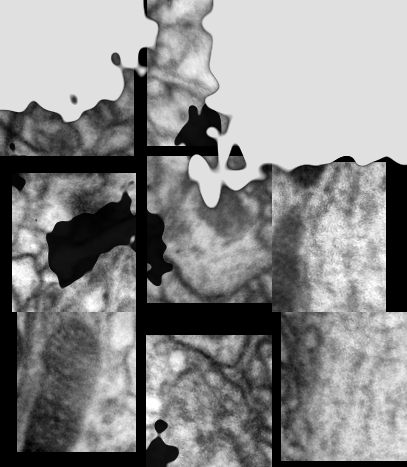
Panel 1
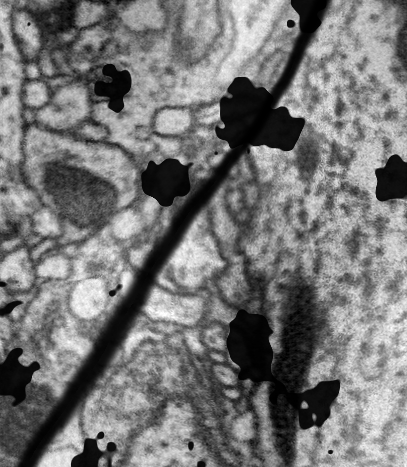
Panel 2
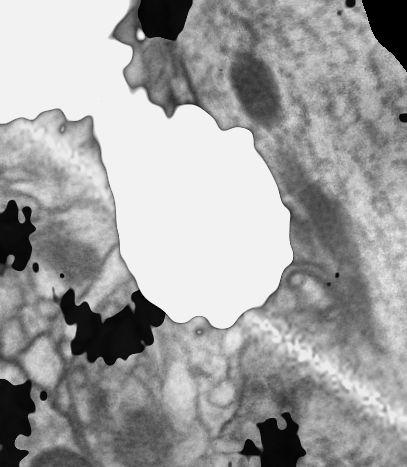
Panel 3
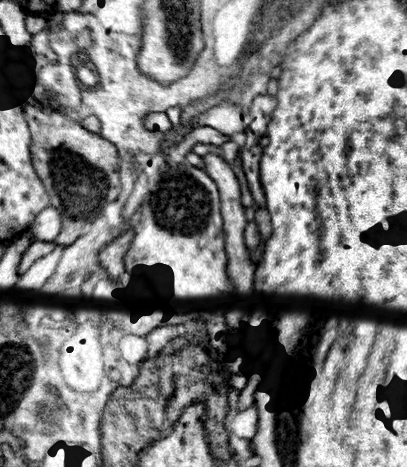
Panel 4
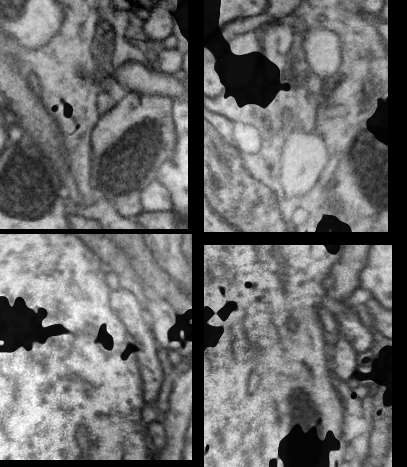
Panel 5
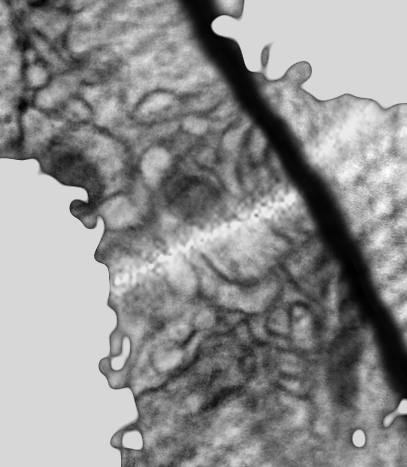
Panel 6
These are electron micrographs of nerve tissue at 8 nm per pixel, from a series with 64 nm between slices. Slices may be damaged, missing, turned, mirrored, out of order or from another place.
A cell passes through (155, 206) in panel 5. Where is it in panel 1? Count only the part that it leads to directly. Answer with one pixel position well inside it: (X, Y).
(53, 215)

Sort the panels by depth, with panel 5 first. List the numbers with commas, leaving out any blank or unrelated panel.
5, 4, 2, 6, 3, 1

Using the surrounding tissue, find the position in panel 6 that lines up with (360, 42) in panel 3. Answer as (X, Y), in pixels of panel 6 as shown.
(392, 172)

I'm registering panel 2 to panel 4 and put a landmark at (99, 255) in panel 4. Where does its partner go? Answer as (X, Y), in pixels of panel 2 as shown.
(115, 253)

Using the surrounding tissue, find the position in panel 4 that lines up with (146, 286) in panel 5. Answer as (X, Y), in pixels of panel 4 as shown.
(243, 84)

